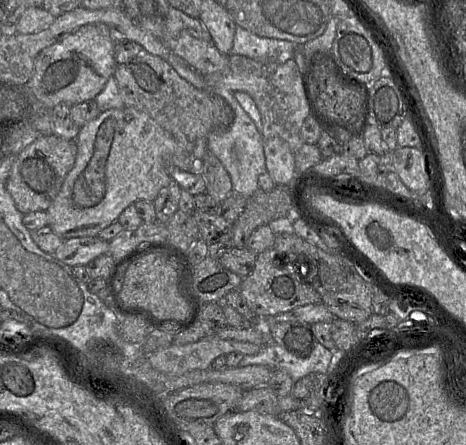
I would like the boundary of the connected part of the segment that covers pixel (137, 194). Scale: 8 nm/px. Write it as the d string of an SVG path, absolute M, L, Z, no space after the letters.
M131 107L109 109L90 120L76 137L77 156L73 168L68 172L61 189L46 210L48 226L63 240L77 237L95 237L104 228L118 220L126 207L137 200L153 202L159 192L173 182L168 167L183 171L199 171L199 160L184 151L174 138L147 113Z

